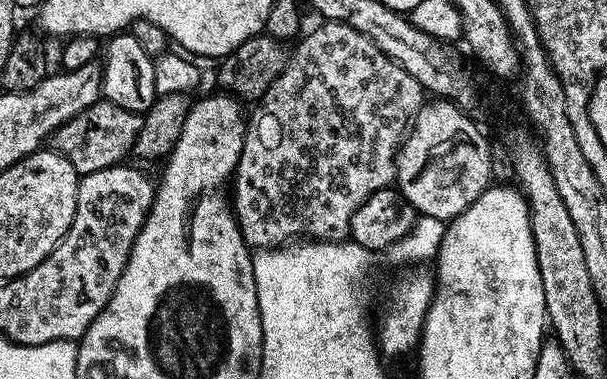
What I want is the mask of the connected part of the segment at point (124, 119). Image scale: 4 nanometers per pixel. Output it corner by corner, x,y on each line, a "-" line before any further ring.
96,102
93,106
81,110
79,114
56,130
53,148
71,163
75,172
84,176
126,161
128,159
126,156
129,156
134,149
135,139
142,125
140,113
130,112
116,104

